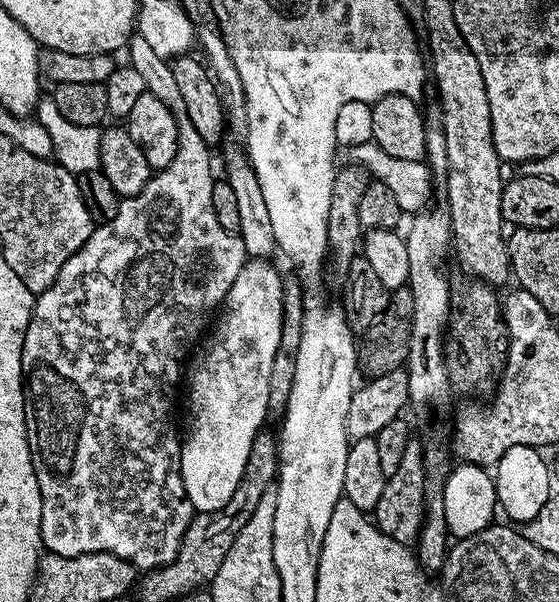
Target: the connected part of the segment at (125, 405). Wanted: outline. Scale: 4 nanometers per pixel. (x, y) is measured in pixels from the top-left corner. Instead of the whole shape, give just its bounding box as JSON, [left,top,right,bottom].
[21,33,249,573]

